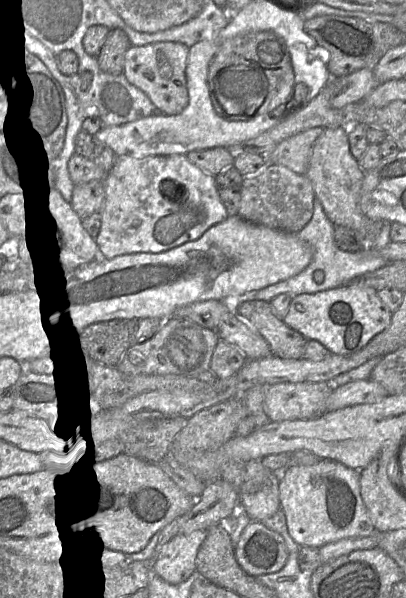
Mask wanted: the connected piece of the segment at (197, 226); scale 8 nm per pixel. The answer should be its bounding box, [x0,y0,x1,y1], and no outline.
[96,155,229,259]

